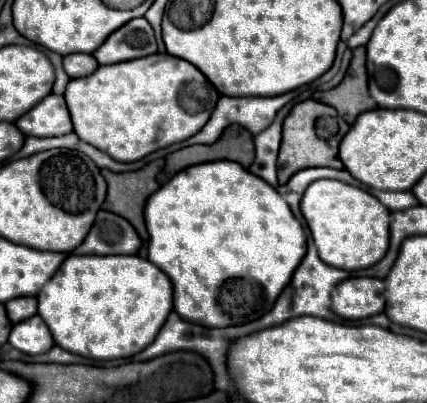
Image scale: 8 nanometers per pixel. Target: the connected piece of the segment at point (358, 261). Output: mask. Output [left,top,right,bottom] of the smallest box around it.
[301,179,389,270]

